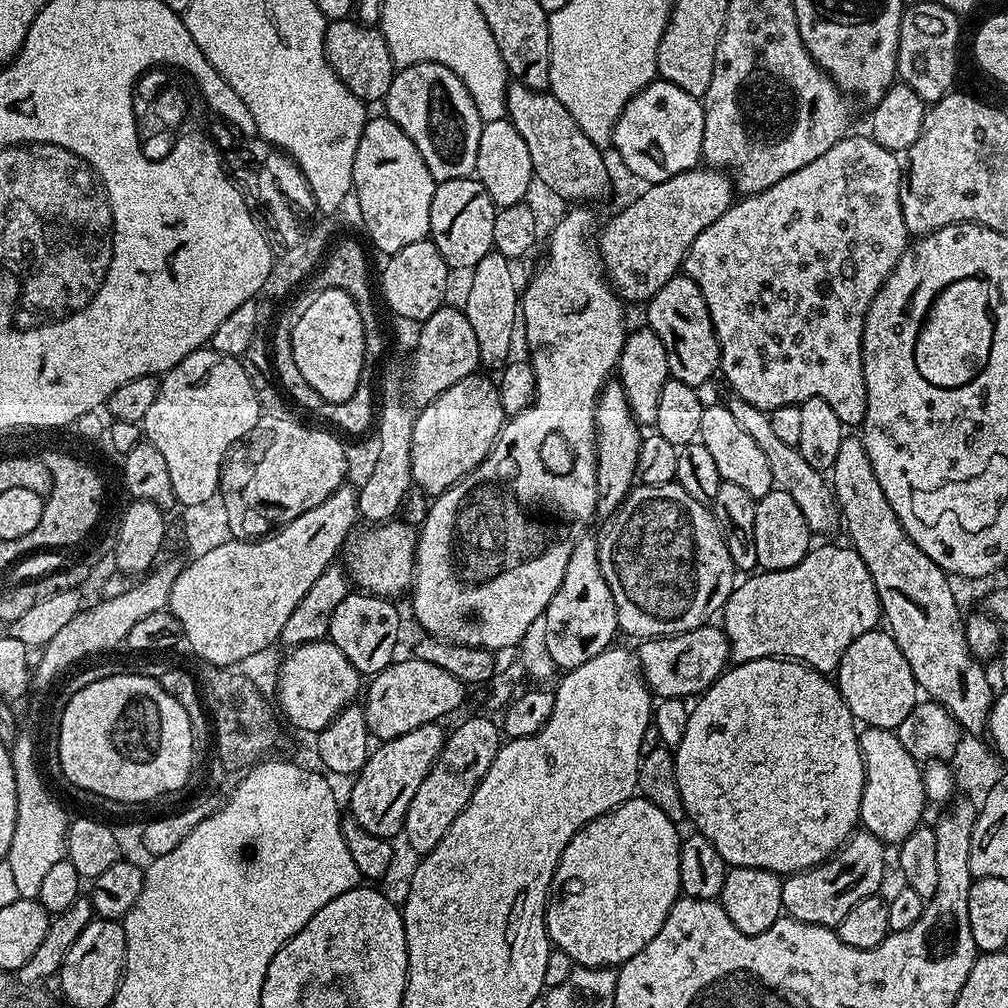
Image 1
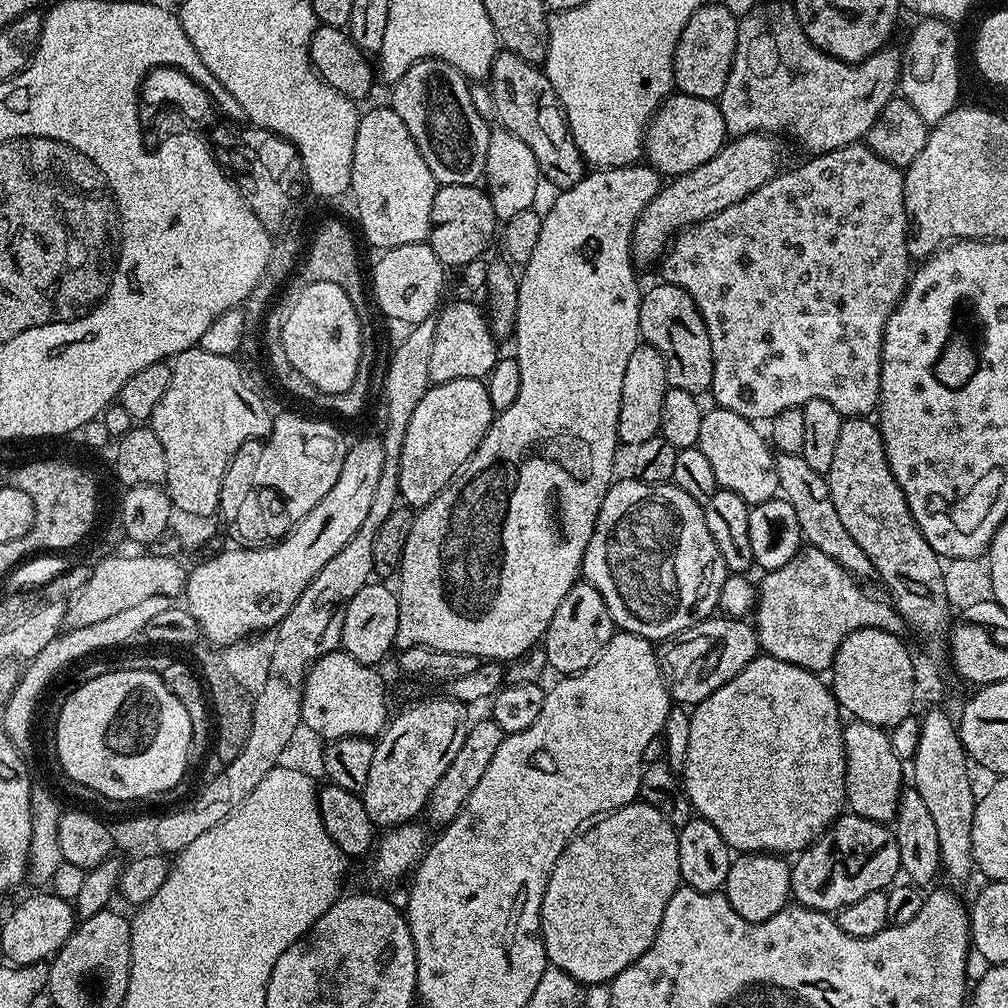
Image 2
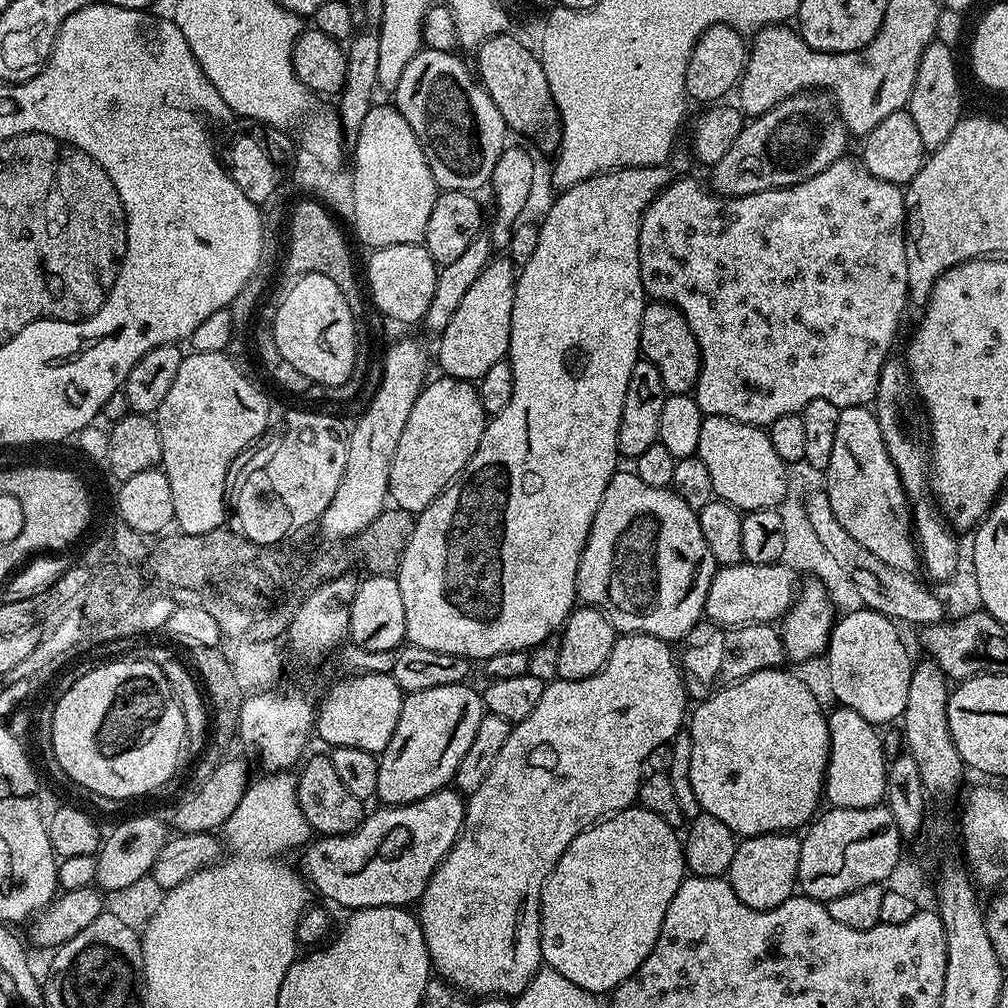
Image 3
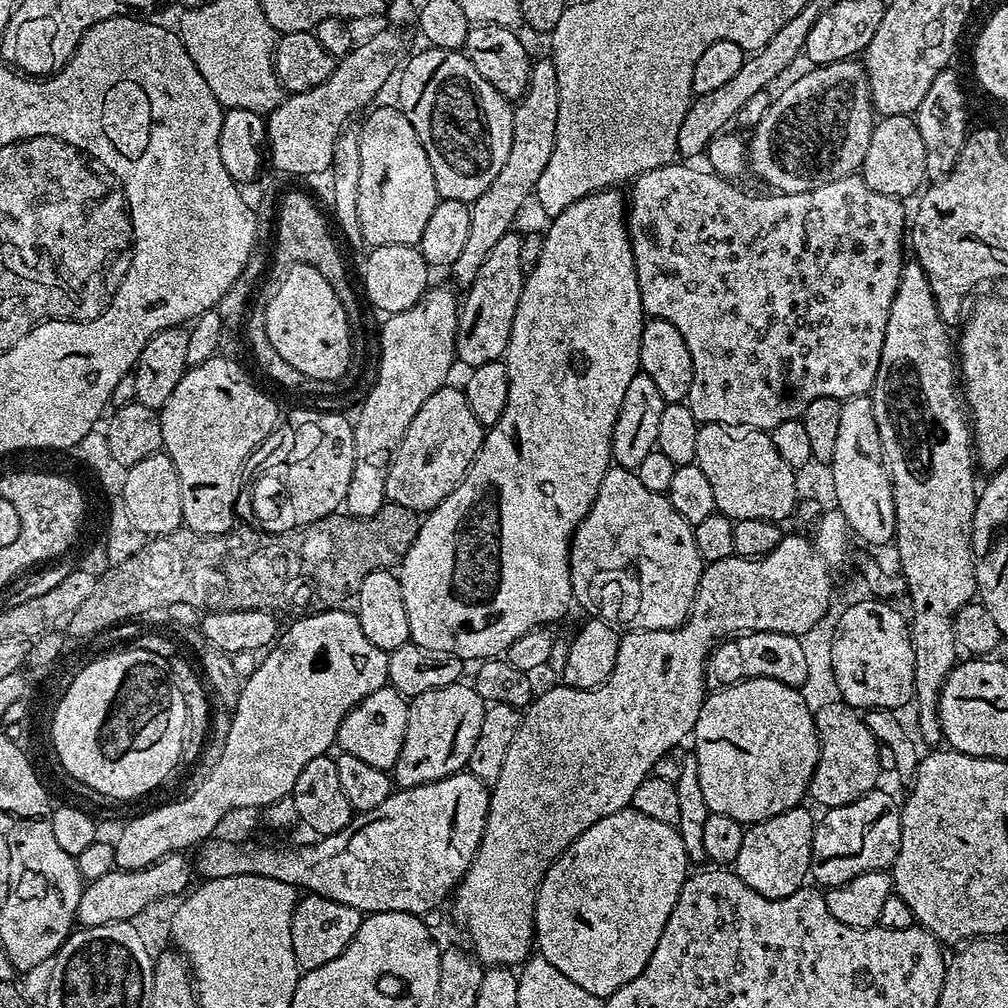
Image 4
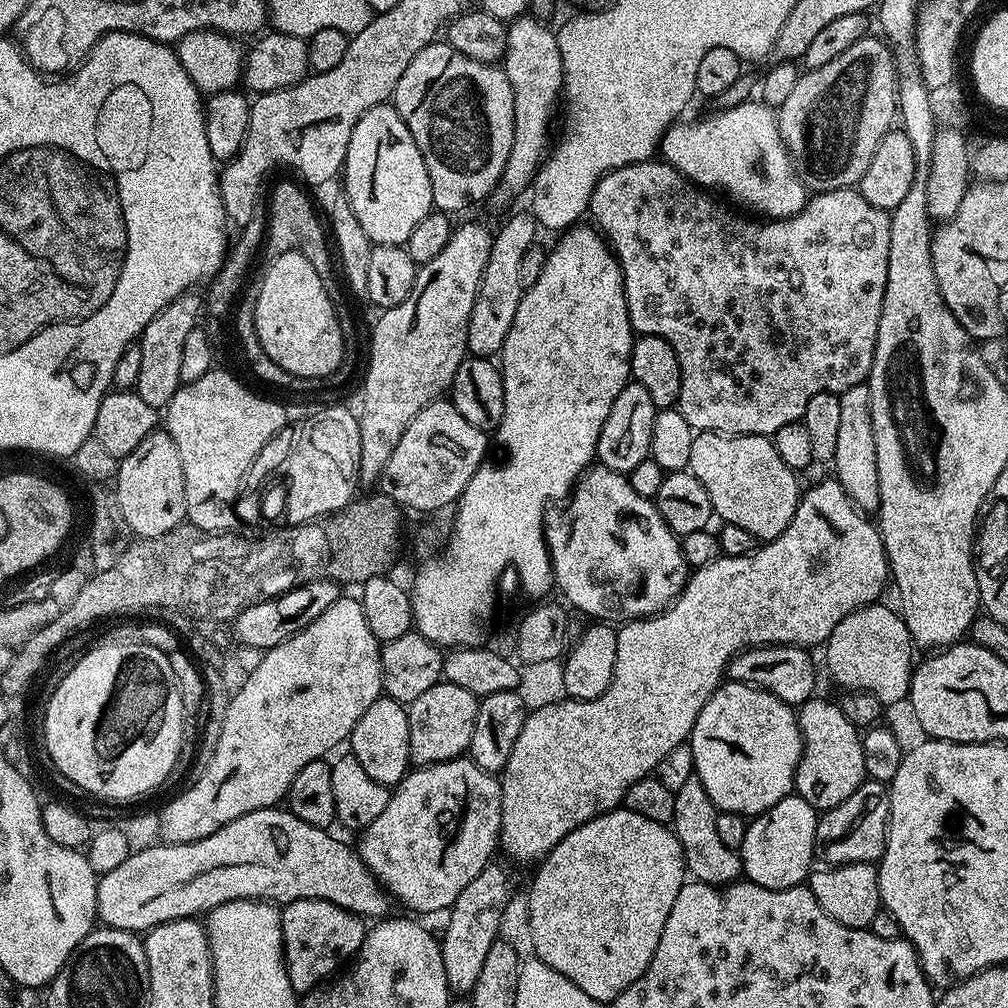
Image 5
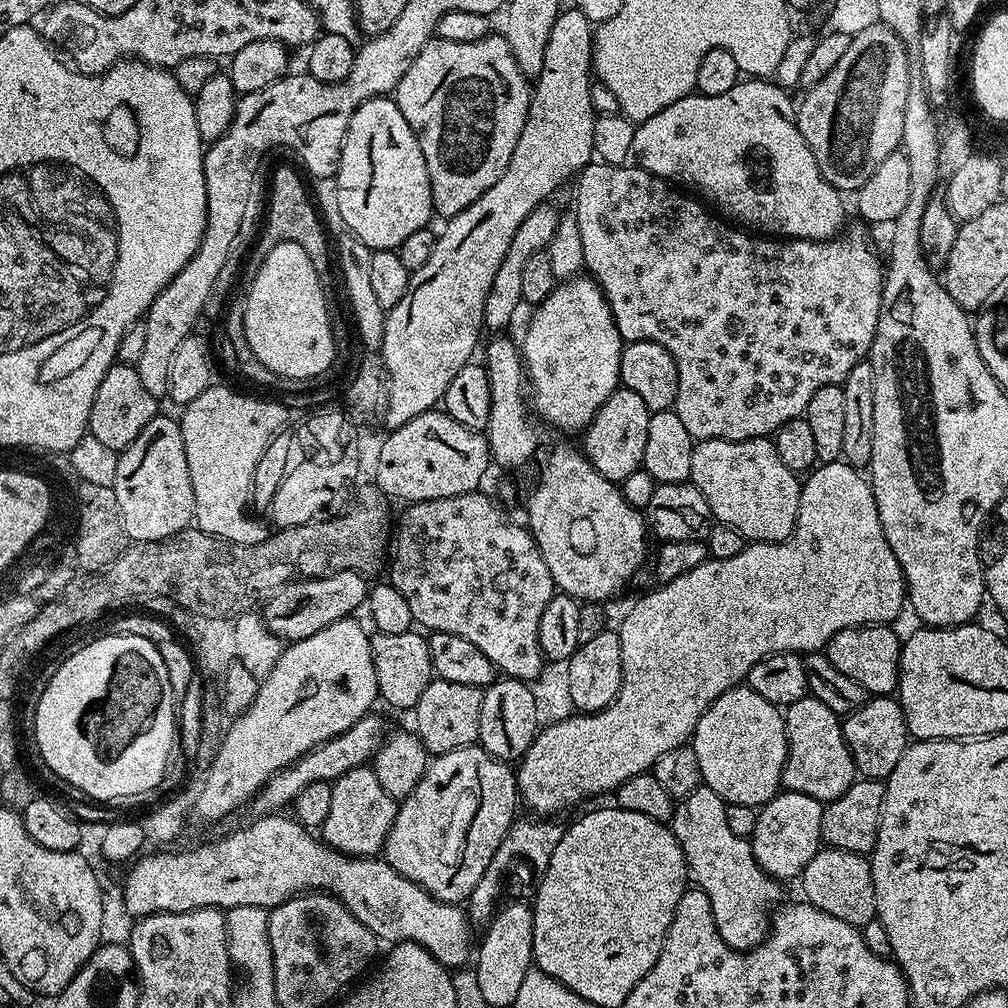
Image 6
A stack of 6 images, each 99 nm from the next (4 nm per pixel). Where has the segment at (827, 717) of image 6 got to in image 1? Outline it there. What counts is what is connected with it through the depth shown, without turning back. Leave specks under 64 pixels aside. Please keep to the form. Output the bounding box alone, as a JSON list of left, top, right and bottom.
[859,727,929,846]

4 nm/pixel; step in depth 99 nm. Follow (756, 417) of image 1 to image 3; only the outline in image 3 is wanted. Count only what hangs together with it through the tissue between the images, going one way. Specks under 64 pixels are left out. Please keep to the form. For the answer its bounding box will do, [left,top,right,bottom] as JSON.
[803,494,945,626]

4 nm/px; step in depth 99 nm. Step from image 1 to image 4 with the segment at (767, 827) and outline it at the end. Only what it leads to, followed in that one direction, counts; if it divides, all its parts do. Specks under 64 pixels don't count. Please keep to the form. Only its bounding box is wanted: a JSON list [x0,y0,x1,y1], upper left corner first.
[694,678,820,826]

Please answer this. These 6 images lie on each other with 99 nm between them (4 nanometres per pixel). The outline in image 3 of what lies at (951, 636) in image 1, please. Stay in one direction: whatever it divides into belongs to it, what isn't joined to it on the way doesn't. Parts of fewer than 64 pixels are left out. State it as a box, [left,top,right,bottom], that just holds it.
[826,406,921,574]

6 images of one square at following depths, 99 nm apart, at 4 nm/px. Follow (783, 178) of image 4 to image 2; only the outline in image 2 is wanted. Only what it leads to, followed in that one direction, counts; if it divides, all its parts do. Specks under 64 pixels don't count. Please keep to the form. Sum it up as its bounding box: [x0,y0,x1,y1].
[632,132,784,265]

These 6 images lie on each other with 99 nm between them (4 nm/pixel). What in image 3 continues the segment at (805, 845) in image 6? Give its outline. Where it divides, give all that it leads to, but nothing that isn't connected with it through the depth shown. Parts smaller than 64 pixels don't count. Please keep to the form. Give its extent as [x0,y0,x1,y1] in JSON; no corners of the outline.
[726,832,801,912]

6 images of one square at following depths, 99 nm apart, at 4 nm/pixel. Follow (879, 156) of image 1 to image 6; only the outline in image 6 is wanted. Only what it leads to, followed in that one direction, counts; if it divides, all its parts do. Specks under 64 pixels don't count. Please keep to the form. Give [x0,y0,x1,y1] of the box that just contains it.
[574,162,885,441]

